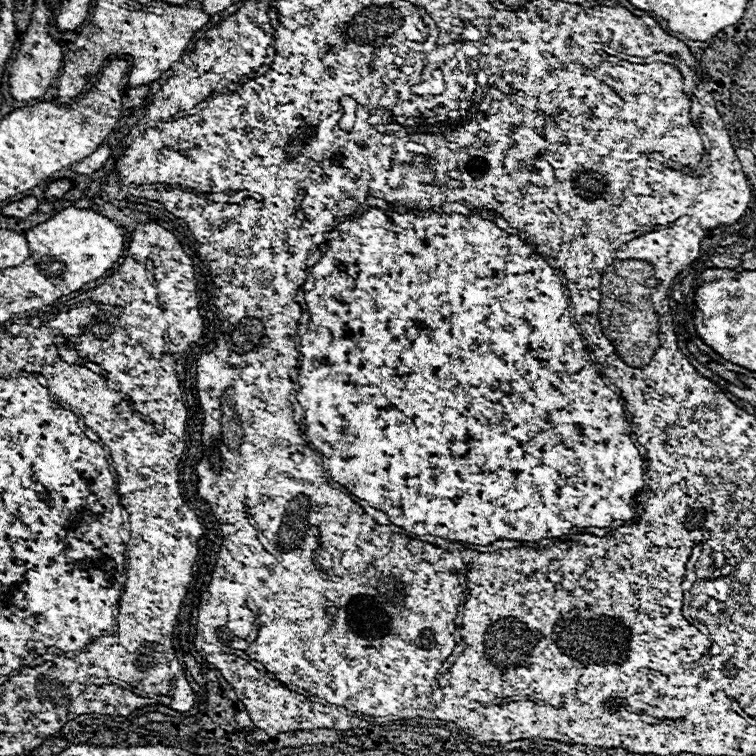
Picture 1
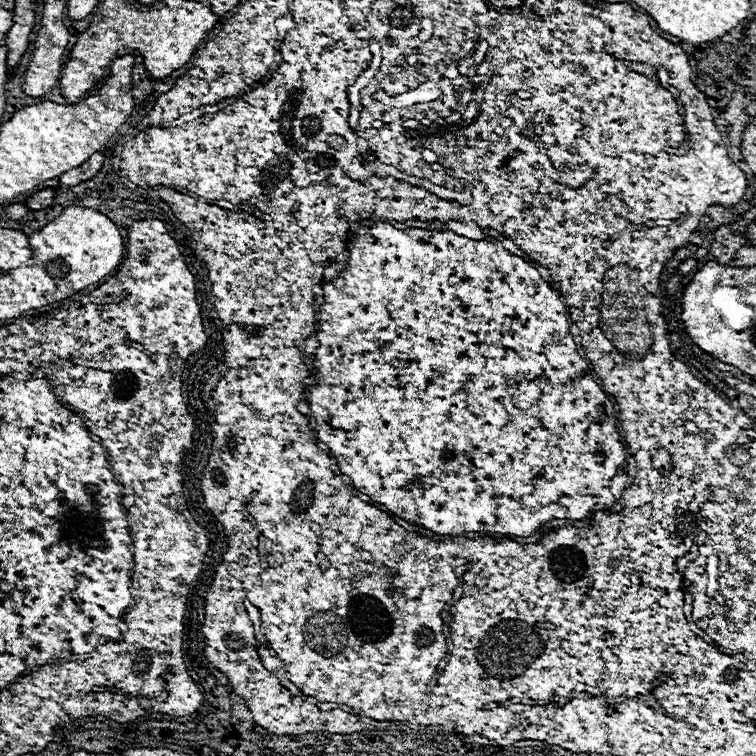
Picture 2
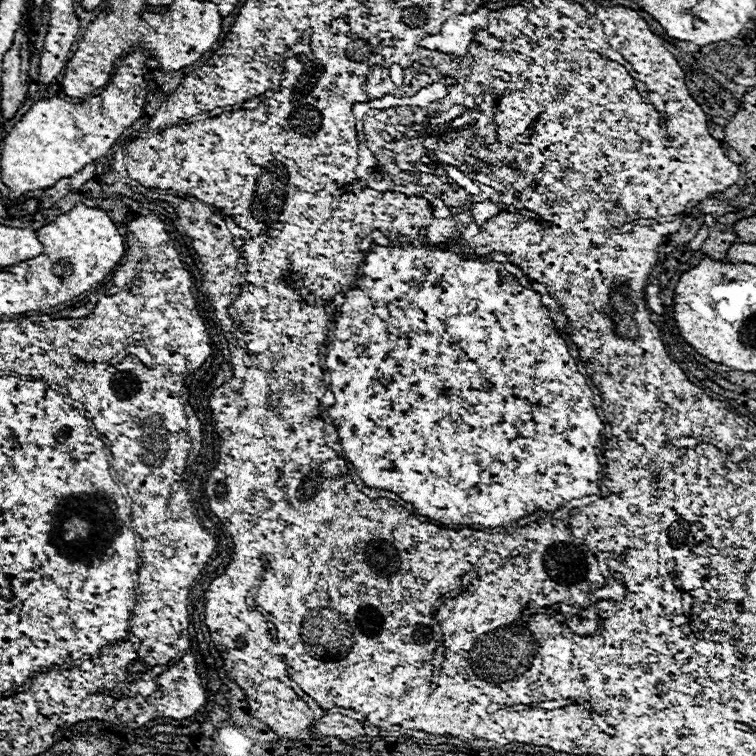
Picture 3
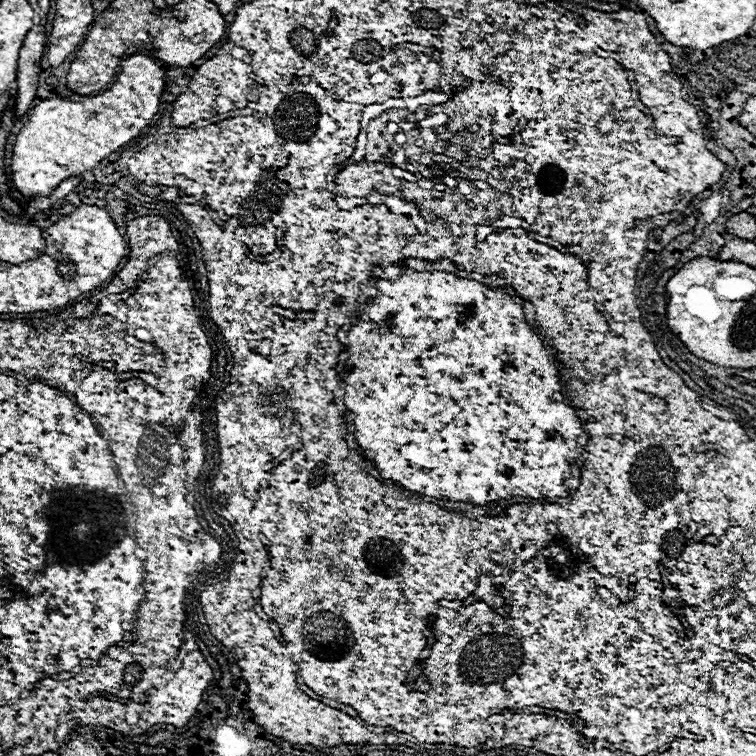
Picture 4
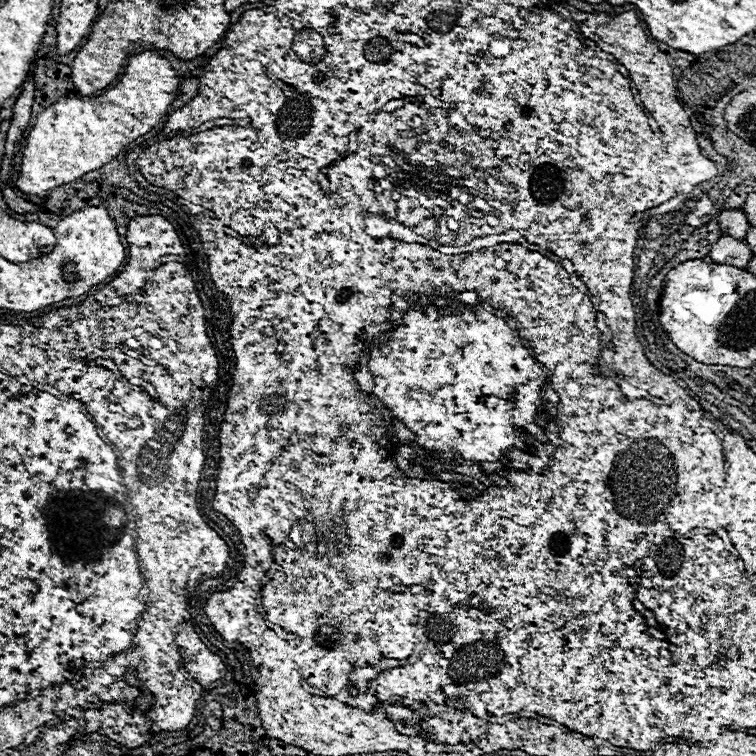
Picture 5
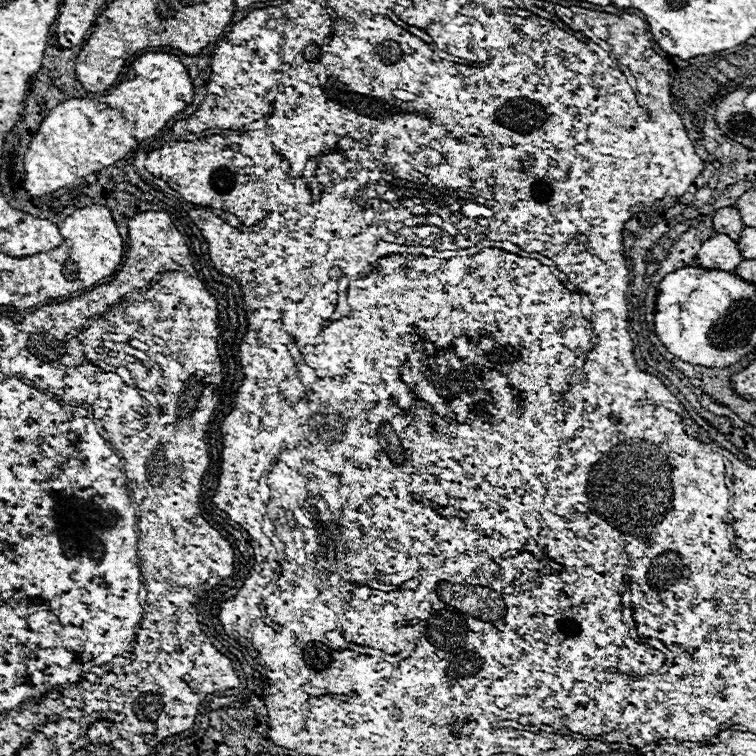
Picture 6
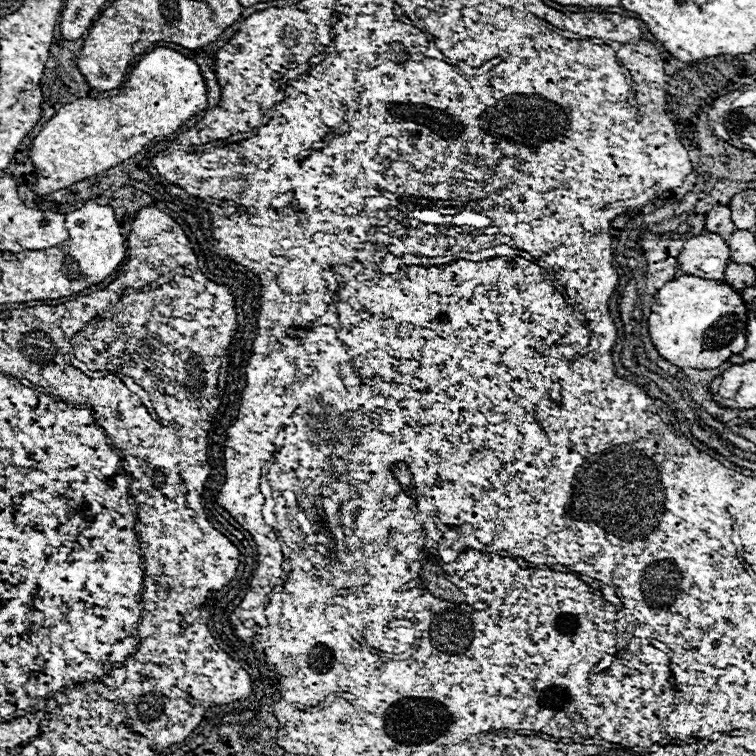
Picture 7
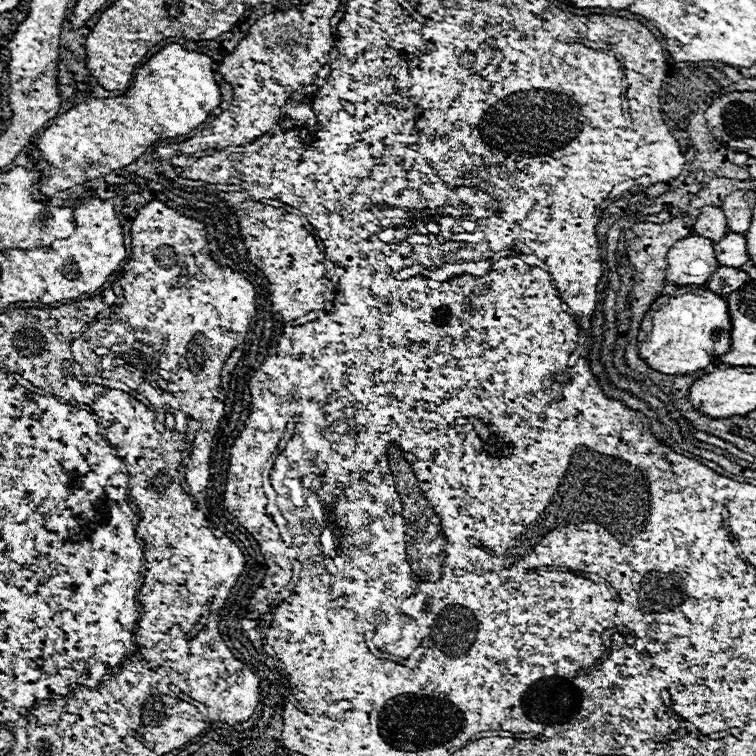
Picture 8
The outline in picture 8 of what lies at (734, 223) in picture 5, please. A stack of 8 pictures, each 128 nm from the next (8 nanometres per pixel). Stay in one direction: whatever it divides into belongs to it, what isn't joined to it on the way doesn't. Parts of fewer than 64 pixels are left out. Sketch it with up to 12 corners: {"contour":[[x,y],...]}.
{"contour":[[704,206],[692,232],[720,242],[730,232],[720,206]]}

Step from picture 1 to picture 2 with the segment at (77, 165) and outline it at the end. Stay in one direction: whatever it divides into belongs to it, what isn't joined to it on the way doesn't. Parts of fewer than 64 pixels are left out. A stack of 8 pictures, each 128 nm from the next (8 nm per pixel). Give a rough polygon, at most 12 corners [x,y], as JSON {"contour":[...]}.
{"contour":[[92,154],[82,166],[60,176],[62,186],[86,182],[100,172],[104,154]]}

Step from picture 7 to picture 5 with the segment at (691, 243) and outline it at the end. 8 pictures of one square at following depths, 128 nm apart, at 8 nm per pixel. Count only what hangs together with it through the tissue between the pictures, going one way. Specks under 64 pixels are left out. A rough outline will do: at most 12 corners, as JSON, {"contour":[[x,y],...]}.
{"contour":[[732,236],[712,244],[708,258],[744,268],[754,252]]}

